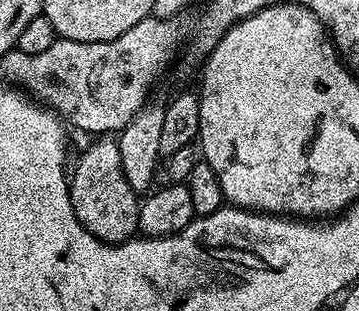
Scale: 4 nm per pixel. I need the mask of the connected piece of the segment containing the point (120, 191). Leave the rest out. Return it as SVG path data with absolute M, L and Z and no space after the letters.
M100 136L85 148L76 167L71 167L68 191L74 204L74 216L98 240L103 242L124 242L128 238L137 237L140 225L138 212L141 199L130 188L126 181L126 172L122 172L122 156L118 152L116 138Z

